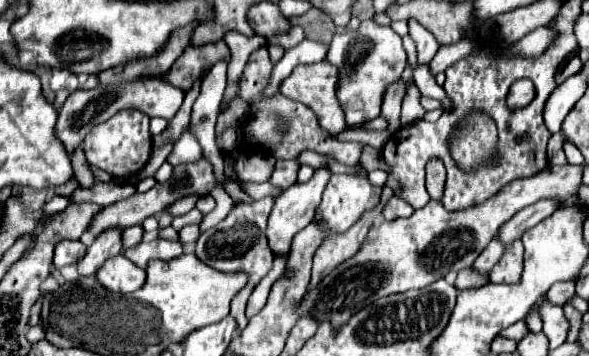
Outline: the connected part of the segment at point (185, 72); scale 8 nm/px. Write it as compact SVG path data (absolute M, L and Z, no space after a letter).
M222 39L216 43L202 45L202 47L188 47L180 55L180 59L176 59L176 63L172 65L166 77L172 85L188 91L192 83L200 77L200 73L210 69L220 59L230 61L230 49Z

